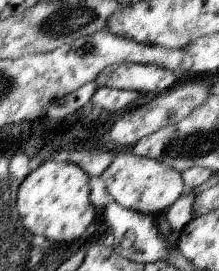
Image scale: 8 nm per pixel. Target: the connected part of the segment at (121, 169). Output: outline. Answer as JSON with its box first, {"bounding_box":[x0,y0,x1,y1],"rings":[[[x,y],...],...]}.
{"bounding_box":[99,151,183,252],"rings":[[[126,151],[113,156],[112,162],[99,176],[104,182],[105,190],[112,200],[122,208],[141,212],[155,217],[157,230],[166,238],[168,247],[176,252],[176,240],[179,232],[172,231],[162,213],[182,194],[183,180],[177,170],[163,165],[157,160],[134,156]]]}

